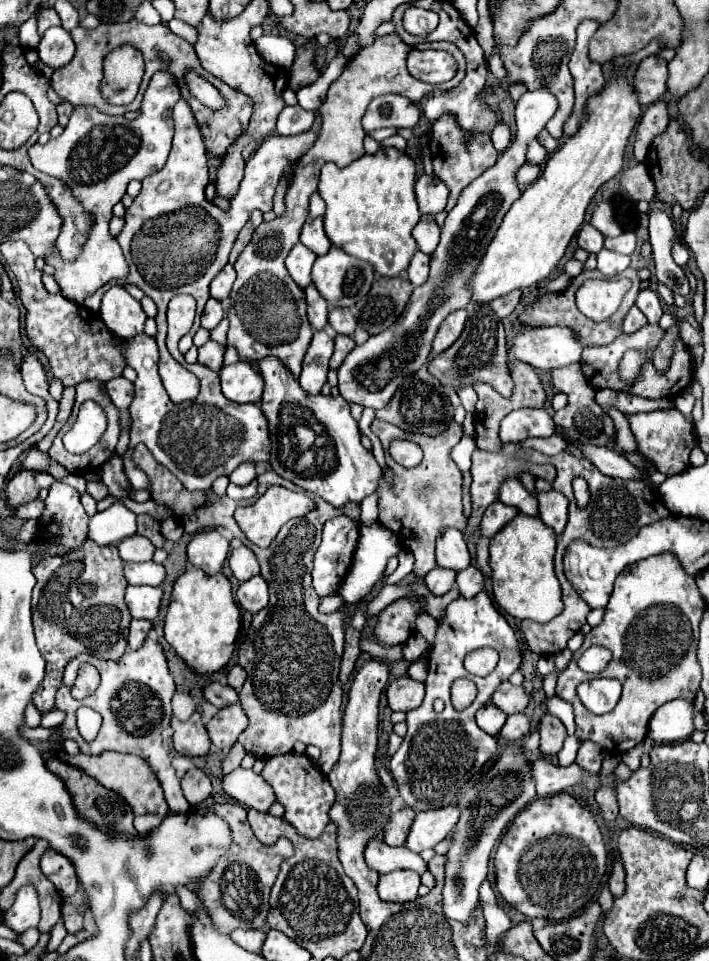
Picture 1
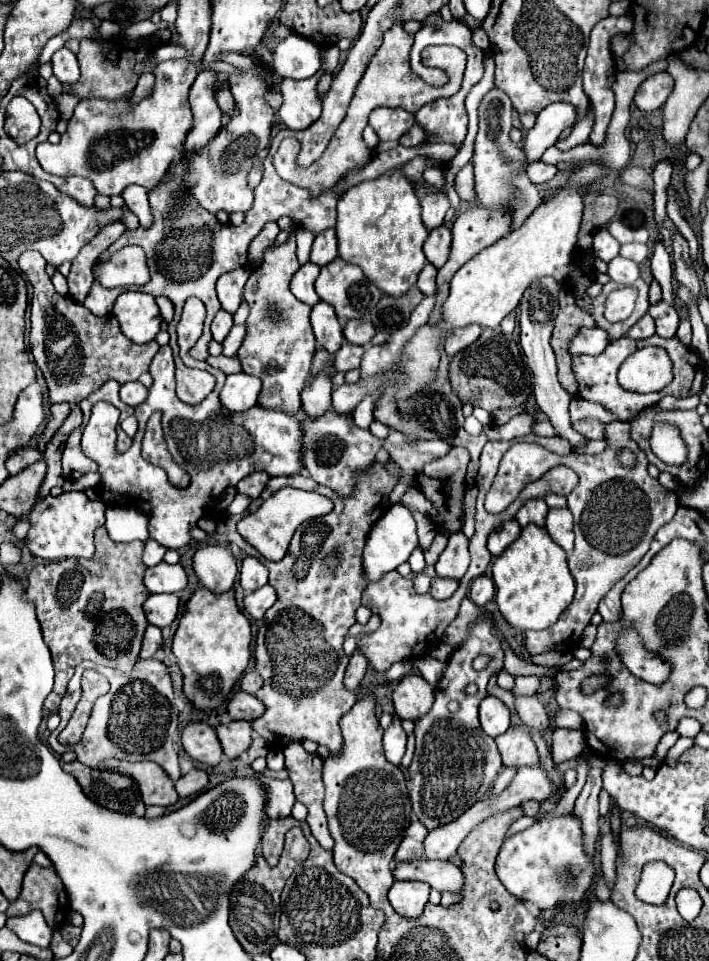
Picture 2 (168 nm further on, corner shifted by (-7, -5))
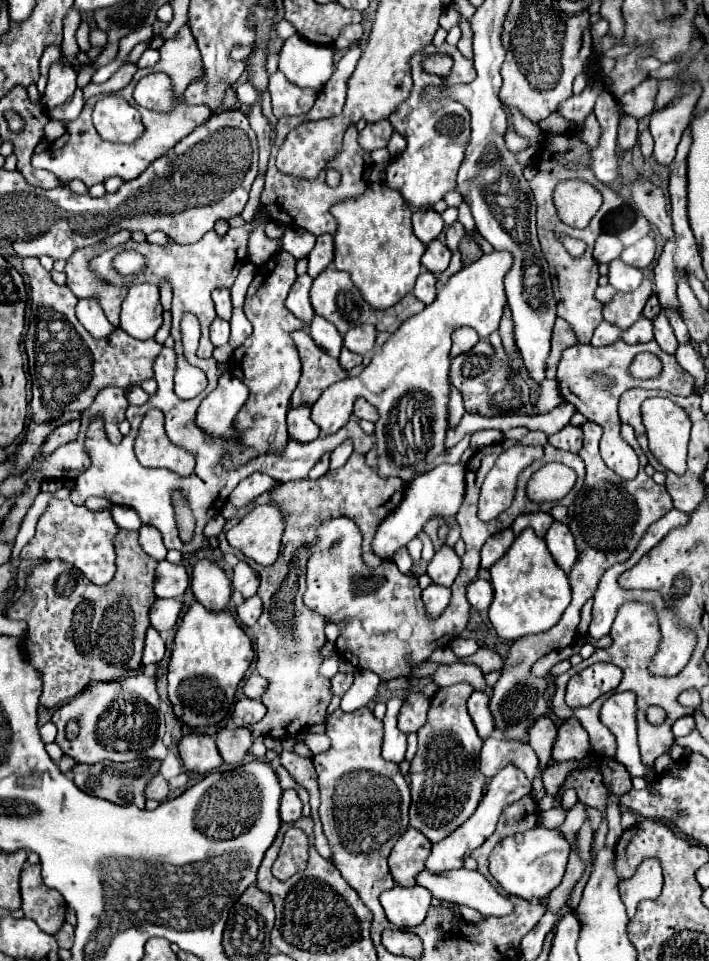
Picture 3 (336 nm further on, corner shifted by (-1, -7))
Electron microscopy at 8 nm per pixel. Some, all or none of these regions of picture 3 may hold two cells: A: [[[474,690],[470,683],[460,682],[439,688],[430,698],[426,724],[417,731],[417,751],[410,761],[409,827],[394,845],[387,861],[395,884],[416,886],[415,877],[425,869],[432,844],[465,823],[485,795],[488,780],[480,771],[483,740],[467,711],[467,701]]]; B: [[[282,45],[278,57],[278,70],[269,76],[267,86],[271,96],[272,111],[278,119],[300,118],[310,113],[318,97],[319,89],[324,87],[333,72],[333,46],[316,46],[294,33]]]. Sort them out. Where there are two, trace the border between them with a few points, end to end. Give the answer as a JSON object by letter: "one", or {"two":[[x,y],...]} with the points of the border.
{"A":{"two":[[409,826],[417,828],[432,843]]},"B":{"two":[[278,69],[290,82],[301,87],[311,86],[318,90]]}}

